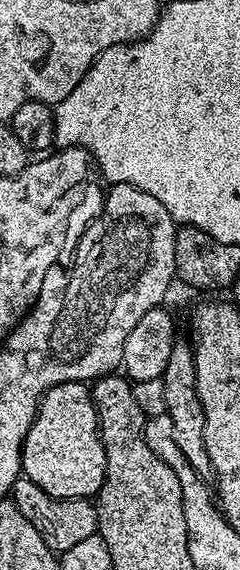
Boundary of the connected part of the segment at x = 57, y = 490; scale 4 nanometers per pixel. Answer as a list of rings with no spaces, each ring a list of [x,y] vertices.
[[[87,383],[56,384],[42,397],[32,428],[28,428],[28,436],[22,441],[22,474],[44,488],[44,492],[53,498],[93,499],[97,495],[106,479],[106,453],[98,432],[98,413],[94,407],[92,390]]]

